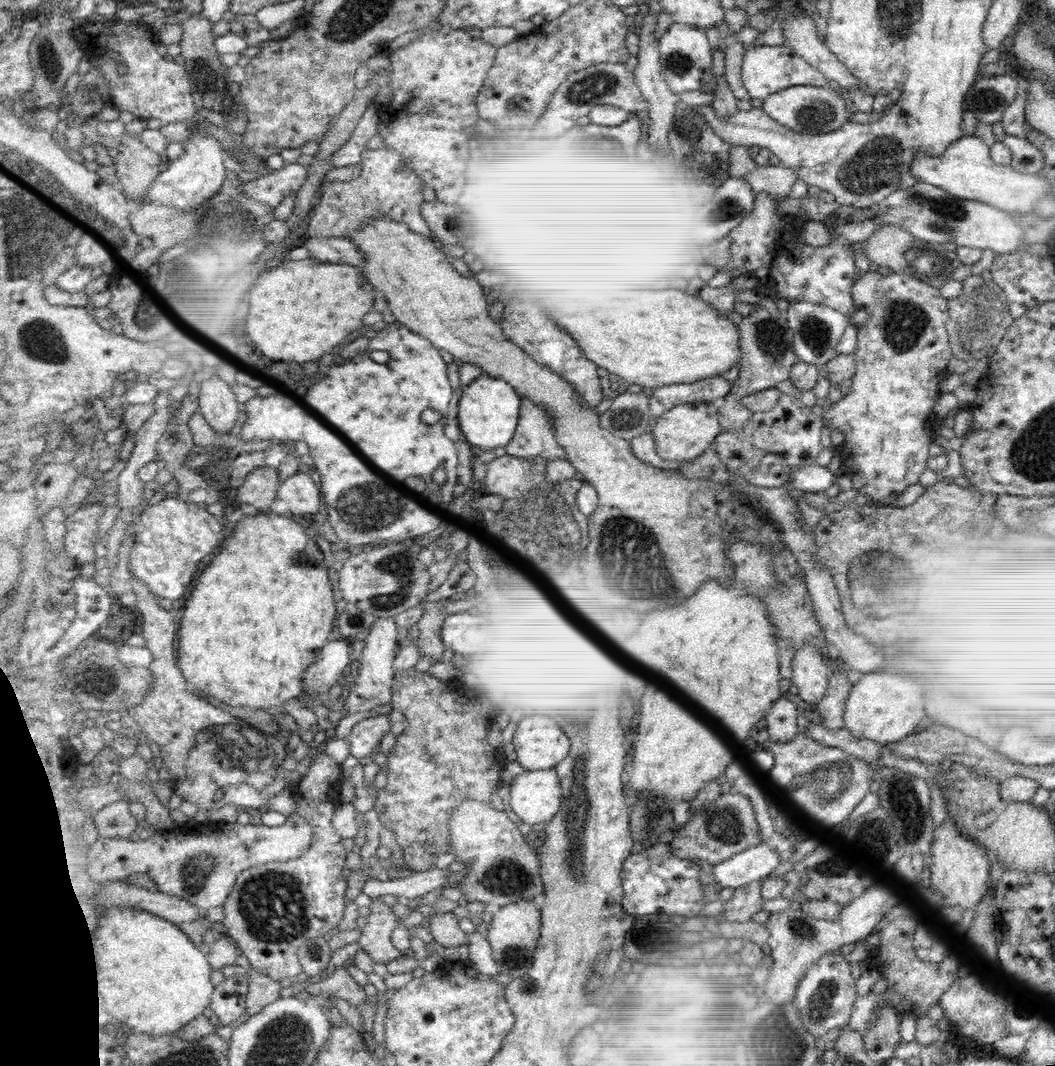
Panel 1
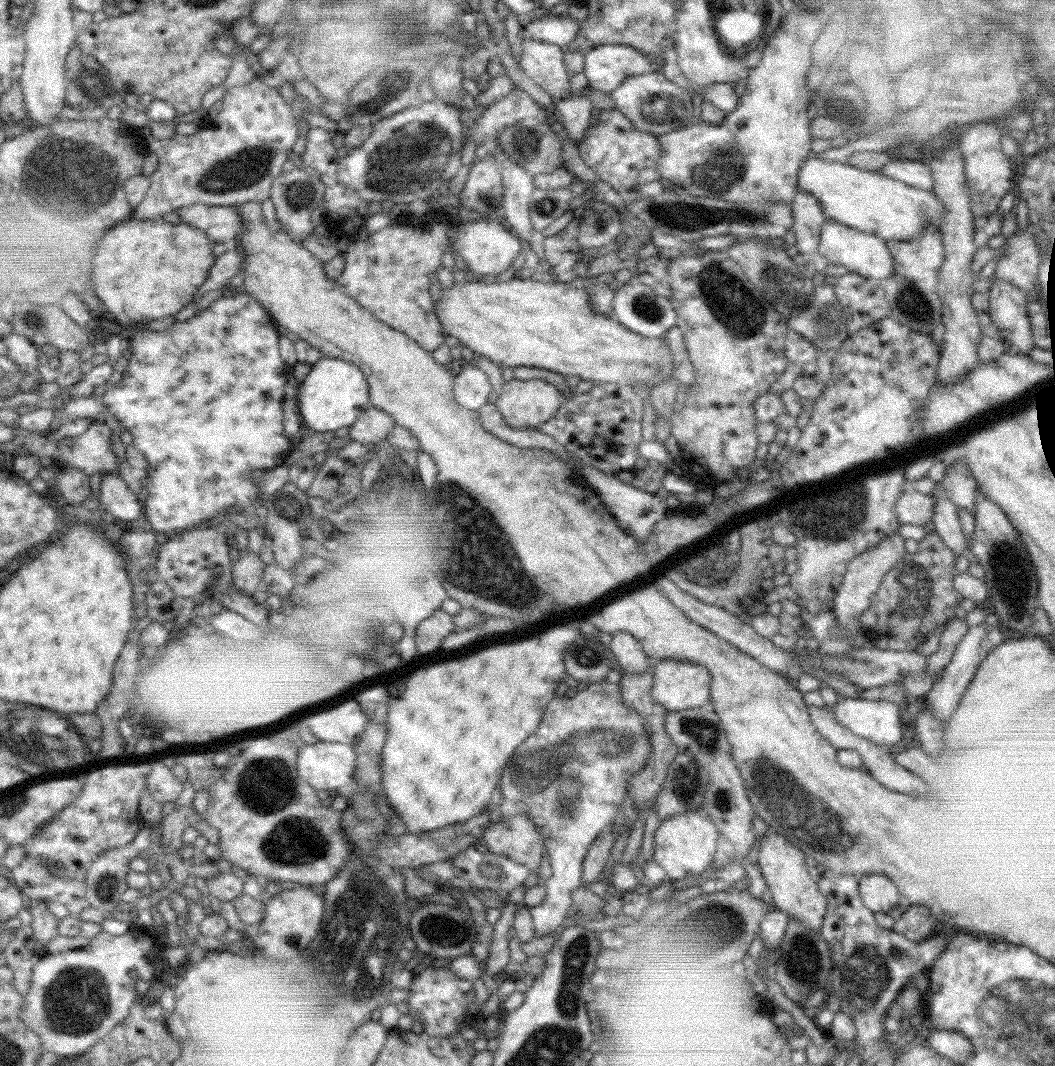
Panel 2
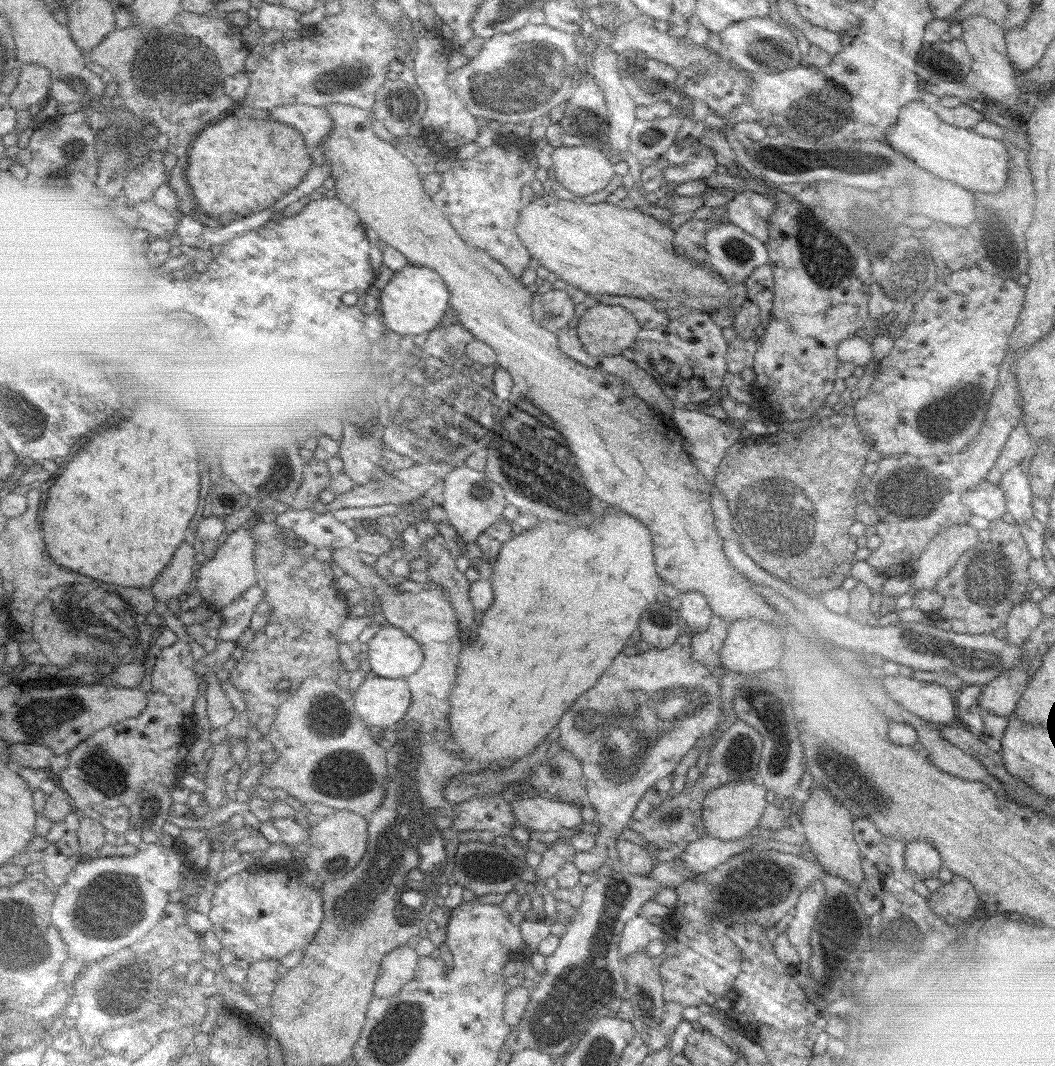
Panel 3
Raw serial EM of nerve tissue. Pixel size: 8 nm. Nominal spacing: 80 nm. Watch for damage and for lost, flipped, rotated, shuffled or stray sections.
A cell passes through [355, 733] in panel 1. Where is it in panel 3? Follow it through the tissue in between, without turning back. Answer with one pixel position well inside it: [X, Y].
[238, 616]

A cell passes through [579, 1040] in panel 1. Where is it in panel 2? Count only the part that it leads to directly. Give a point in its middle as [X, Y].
[366, 1043]

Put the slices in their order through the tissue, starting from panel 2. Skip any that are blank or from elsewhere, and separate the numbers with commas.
2, 3, 1

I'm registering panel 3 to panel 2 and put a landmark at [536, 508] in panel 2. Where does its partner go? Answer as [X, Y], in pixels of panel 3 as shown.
[607, 429]

